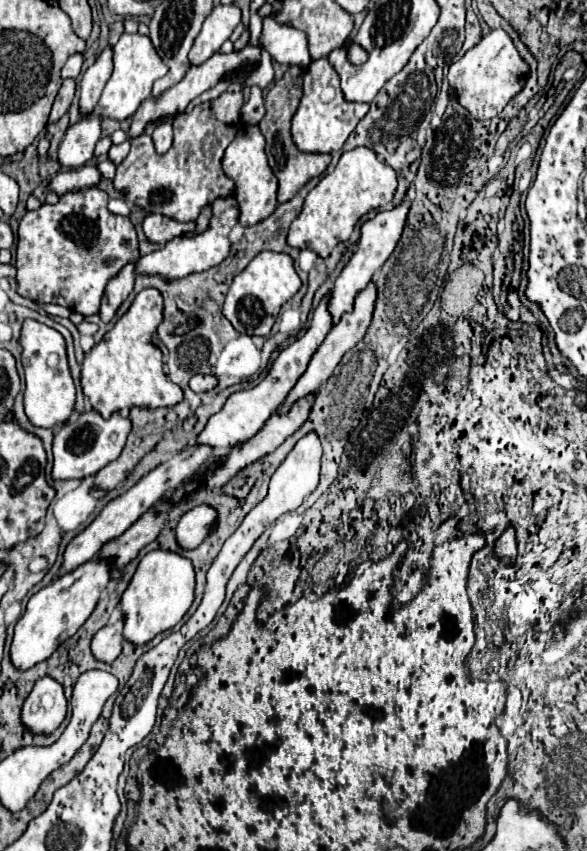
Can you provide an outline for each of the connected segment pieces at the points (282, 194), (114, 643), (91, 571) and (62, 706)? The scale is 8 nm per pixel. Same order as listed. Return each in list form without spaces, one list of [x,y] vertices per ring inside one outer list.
[[[290,66],[280,80],[274,82],[266,96],[266,114],[260,120],[260,130],[266,138],[266,152],[270,156],[270,166],[280,182],[278,188],[278,202],[286,202],[296,196],[296,192],[314,176],[320,176],[326,166],[330,164],[332,156],[330,154],[312,154],[312,152],[300,152],[292,140],[292,116],[296,114],[296,108],[300,106],[300,96],[302,96],[302,78],[304,70],[300,66]]]
[[[118,620],[114,626],[104,626],[96,632],[92,638],[92,654],[100,662],[114,662],[120,654],[120,642],[122,642],[122,620]]]
[[[94,558],[80,564],[76,570],[66,572],[64,576],[52,580],[48,586],[38,590],[30,600],[16,624],[14,640],[10,646],[12,664],[20,670],[32,668],[34,664],[46,660],[64,640],[74,636],[78,628],[88,620],[94,612],[102,590],[110,582],[110,574],[114,568],[114,558]]]
[[[46,676],[40,678],[22,706],[22,726],[30,734],[48,736],[66,718],[66,698],[62,686]]]

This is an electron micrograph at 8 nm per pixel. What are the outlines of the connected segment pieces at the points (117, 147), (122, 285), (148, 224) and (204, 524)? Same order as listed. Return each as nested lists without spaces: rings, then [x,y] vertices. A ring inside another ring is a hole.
[[[128,140],[122,142],[122,144],[114,144],[114,146],[110,148],[110,152],[108,152],[108,158],[110,158],[114,164],[120,164],[120,162],[126,158],[128,150],[130,150],[130,142],[128,142]]]
[[[126,264],[124,268],[120,268],[120,276],[114,276],[108,282],[108,288],[104,292],[102,306],[100,306],[100,318],[104,322],[110,322],[110,318],[118,310],[118,306],[128,298],[128,294],[134,288],[134,278],[136,278],[134,264]]]
[[[148,214],[144,218],[144,234],[150,242],[162,244],[166,240],[172,240],[182,234],[190,234],[194,228],[192,222],[178,222],[174,218],[168,218],[164,214]]]
[[[196,506],[190,512],[186,512],[176,526],[178,546],[184,550],[198,548],[212,530],[214,520],[216,520],[216,510],[210,506]]]

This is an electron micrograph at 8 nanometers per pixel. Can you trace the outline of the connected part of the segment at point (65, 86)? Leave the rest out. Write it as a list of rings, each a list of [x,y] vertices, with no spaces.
[[[66,78],[58,90],[58,96],[54,100],[52,106],[52,114],[50,114],[50,122],[56,122],[60,116],[64,116],[72,104],[74,98],[74,90],[76,90],[76,82],[72,78]]]

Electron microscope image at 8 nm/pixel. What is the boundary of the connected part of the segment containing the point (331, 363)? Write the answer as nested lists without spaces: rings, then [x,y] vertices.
[[[370,282],[362,292],[358,292],[358,296],[356,296],[356,300],[354,300],[352,312],[346,312],[346,314],[340,318],[340,322],[330,330],[330,334],[326,336],[326,340],[322,342],[322,346],[316,350],[316,354],[312,356],[312,360],[310,360],[306,372],[300,376],[300,380],[298,380],[296,386],[294,386],[294,390],[288,394],[288,398],[286,398],[284,404],[280,406],[280,412],[286,412],[288,406],[290,406],[296,398],[306,396],[306,394],[310,394],[310,392],[318,392],[318,388],[328,380],[328,376],[330,376],[330,374],[334,372],[334,368],[340,364],[342,356],[344,356],[348,350],[352,350],[352,348],[364,338],[364,332],[368,330],[368,326],[370,326],[370,322],[372,322],[374,302],[376,302],[376,282]]]

